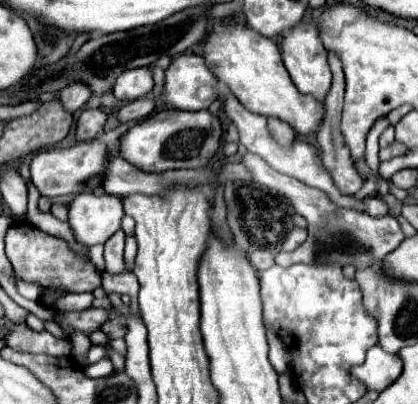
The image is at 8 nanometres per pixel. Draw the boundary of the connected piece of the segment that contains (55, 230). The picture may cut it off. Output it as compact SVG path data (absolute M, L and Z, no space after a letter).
M29 182L29 212L27 212L27 220L33 224L33 226L39 226L41 230L49 232L49 234L55 234L59 238L67 238L67 242L71 242L71 228L67 226L67 222L61 222L57 218L53 218L51 212L41 212L37 208L37 200L39 200L39 192L37 188Z

